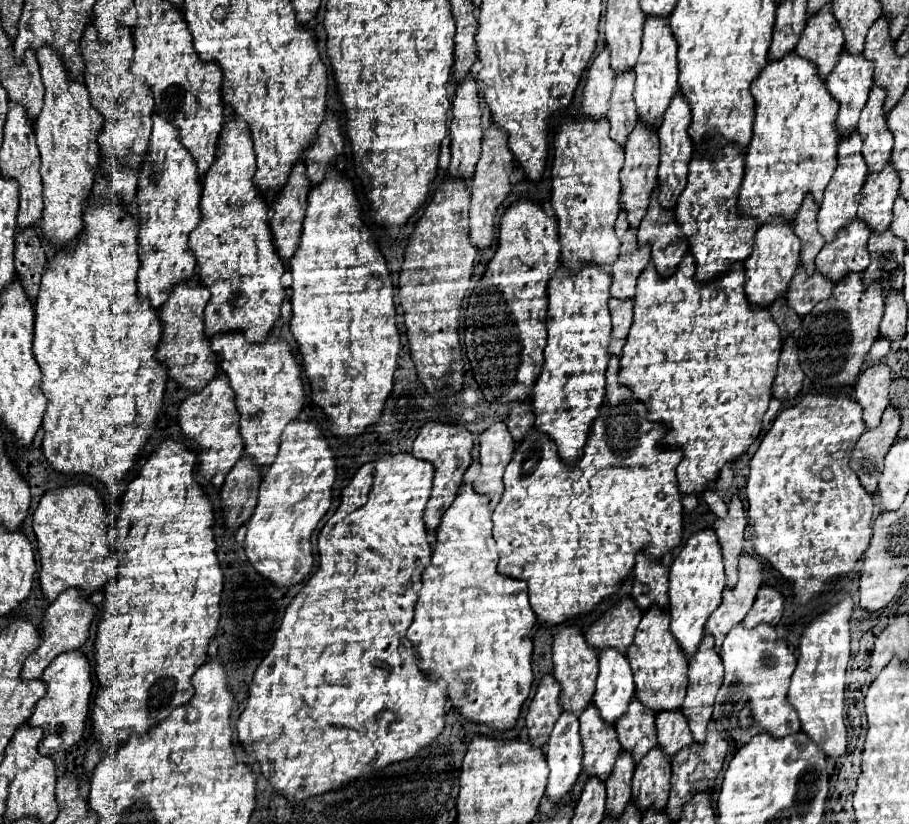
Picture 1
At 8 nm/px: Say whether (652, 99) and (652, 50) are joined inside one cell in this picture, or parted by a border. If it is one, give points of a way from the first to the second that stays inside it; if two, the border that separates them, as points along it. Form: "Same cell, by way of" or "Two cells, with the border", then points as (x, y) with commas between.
Same cell, by way of (663, 92), (665, 75), (658, 62)

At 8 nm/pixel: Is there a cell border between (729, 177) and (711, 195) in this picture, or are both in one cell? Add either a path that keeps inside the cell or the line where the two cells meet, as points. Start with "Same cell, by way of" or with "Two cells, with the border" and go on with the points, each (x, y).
Same cell, by way of (716, 183)

